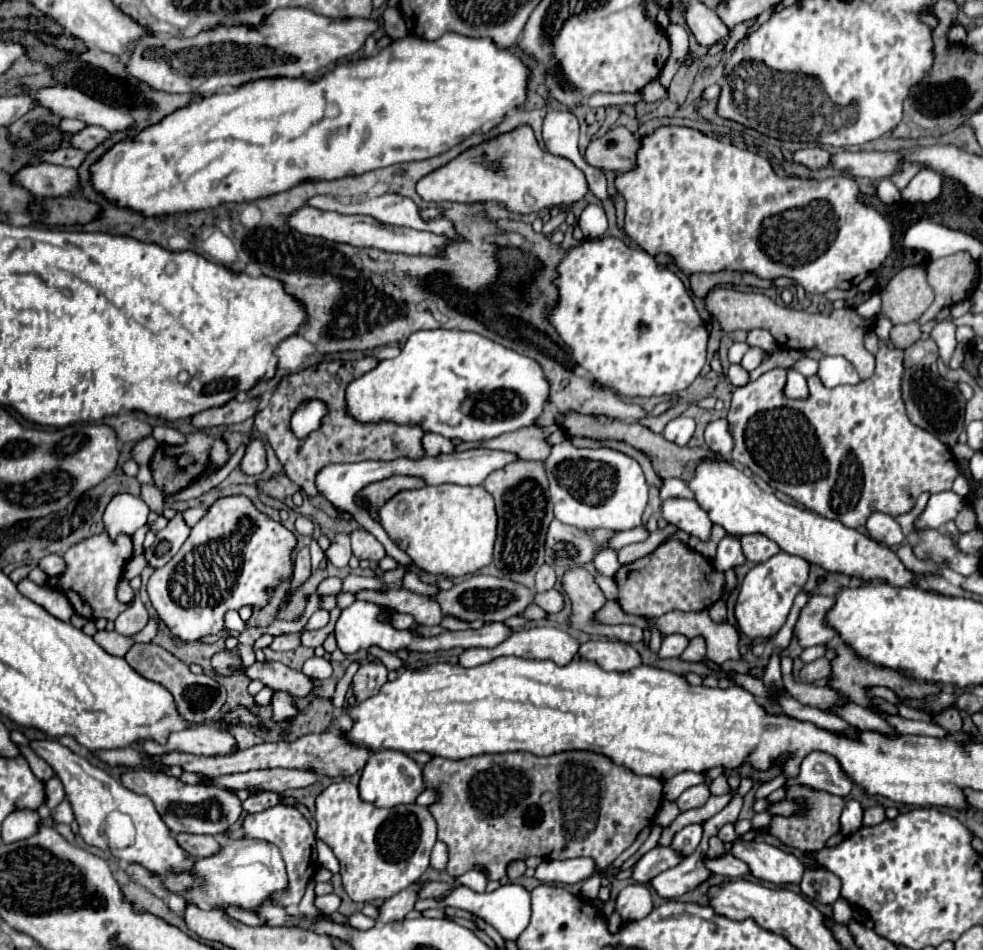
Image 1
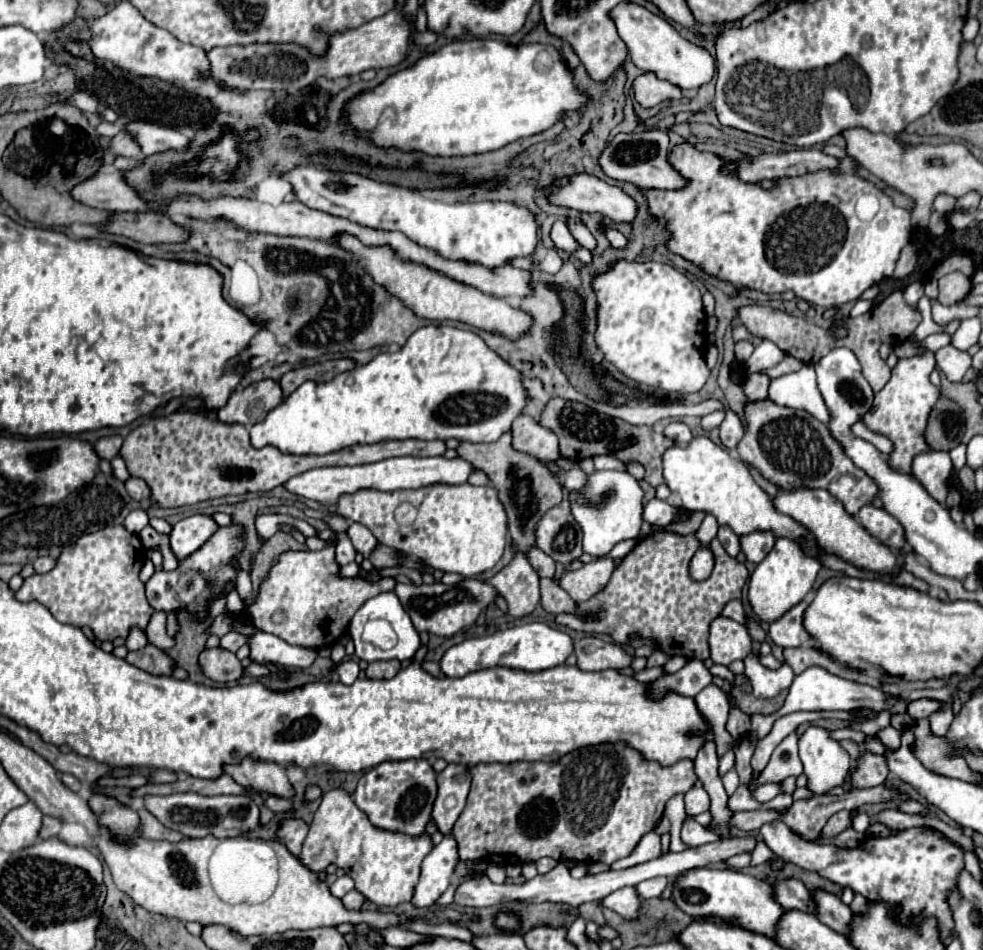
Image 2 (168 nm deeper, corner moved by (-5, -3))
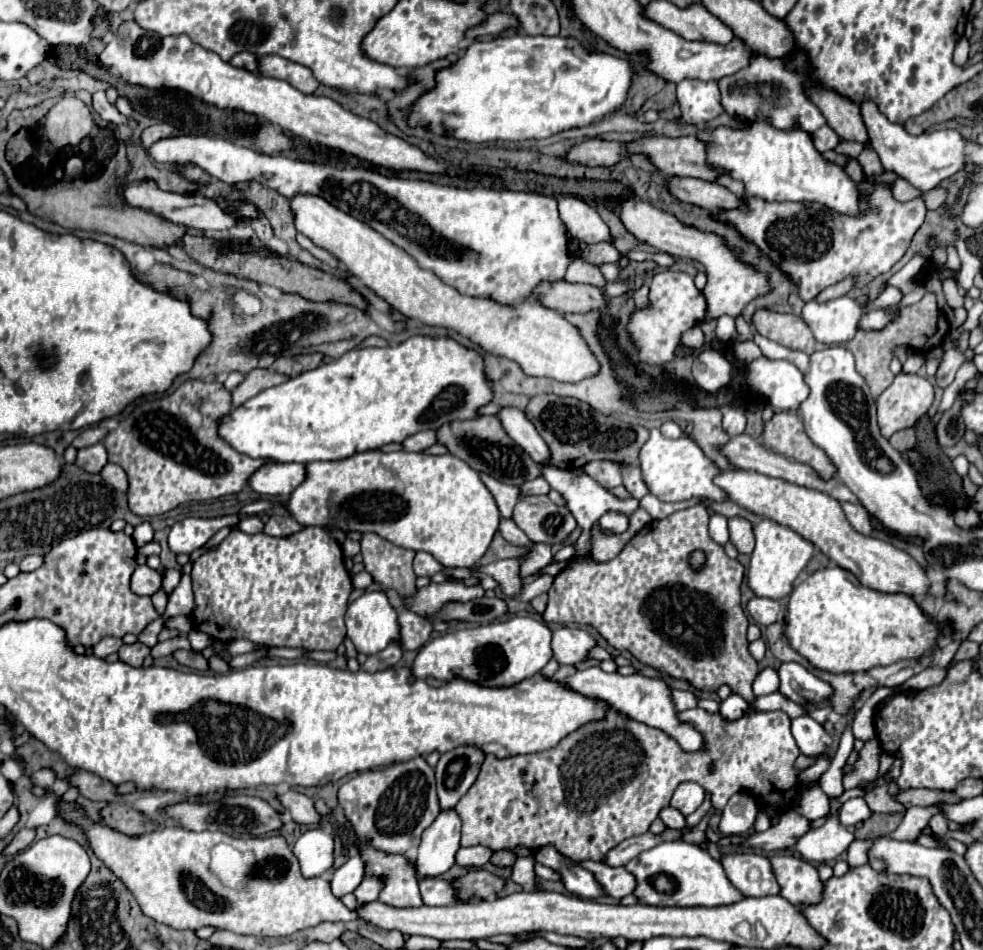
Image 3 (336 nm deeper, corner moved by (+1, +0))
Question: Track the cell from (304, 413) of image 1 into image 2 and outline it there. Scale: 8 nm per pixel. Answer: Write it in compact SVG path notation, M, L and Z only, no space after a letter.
M430 325L430 327L422 327L418 329L416 333L410 335L410 339L406 341L406 345L396 351L396 353L378 353L372 361L368 361L366 365L360 365L360 367L354 367L346 373L340 373L336 375L334 379L330 381L324 381L324 383L316 383L316 381L304 381L294 393L290 393L290 397L286 397L280 405L276 405L272 411L268 411L266 419L260 421L260 423L254 423L250 427L250 439L252 439L252 445L256 449L260 447L266 447L266 445L272 445L276 447L278 451L282 453L288 453L288 455L326 455L326 453L334 453L334 451L340 451L340 449L346 449L346 447L352 447L352 445L372 445L372 443L380 443L380 441L390 441L390 439L458 439L458 441L470 441L470 443L490 443L490 441L498 441L498 437L506 431L510 431L512 427L512 421L522 413L522 407L526 405L528 401L528 391L522 387L522 381L520 381L520 373L508 365L498 353L494 353L476 333L472 331L462 331L462 329L456 329L456 327L448 327L448 325Z

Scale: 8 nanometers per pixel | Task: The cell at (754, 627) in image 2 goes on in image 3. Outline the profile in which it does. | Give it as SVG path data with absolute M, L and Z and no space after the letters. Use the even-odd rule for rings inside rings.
M696 504L664 520L646 524L610 562L596 564L590 556L570 560L548 590L550 598L542 618L548 624L588 624L616 650L628 650L636 660L670 678L688 680L694 688L706 692L728 684L732 692L740 694L746 702L752 702L752 682L758 674L758 664L748 652L746 630L750 620L746 618L740 602L744 566L730 556L726 560L724 548L708 536L708 518L710 514L706 506ZM696 548L706 552L706 566L700 572L692 572L688 566L688 554Z

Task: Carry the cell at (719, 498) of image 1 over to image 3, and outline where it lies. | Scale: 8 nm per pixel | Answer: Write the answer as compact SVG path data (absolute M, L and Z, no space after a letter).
M650 430L648 442L640 450L640 468L650 492L662 502L680 502L690 498L708 498L714 502L728 500L728 494L714 484L714 478L720 474L720 468L702 452L702 448L690 436L670 440L664 438L660 430Z

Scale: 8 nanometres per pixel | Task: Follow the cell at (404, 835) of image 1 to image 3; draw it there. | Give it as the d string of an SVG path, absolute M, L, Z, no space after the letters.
M346 822L344 826L338 826L340 828L340 840L342 840L342 846L346 852L350 852L352 848L358 850L358 854L362 856L364 860L364 866L366 866L366 872L364 876L370 878L370 876L376 876L376 878L382 878L384 880L384 886L380 890L380 896L378 900L388 904L388 906L396 906L396 908L404 908L404 906L420 906L422 904L422 898L420 898L420 890L418 890L418 878L416 878L416 870L412 866L412 860L406 856L406 854L388 854L384 850L378 850L370 844L370 840L366 838L358 838L354 834L354 826L350 822Z

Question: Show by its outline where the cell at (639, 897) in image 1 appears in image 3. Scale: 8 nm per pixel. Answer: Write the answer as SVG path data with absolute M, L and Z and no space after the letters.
M544 846L536 852L536 860L544 866L554 868L560 876L564 886L568 888L568 892L580 896L580 898L590 898L590 900L598 900L602 896L606 896L604 886L596 880L596 876L580 866L572 866L568 858L564 858L560 852L552 850L552 846Z

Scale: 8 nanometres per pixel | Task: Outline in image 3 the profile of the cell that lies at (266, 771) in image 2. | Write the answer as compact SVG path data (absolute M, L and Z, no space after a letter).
M292 788L278 794L278 800L286 810L290 810L292 818L298 824L312 824L312 822L320 820L320 814L314 810L314 800L296 792L296 790L292 790Z

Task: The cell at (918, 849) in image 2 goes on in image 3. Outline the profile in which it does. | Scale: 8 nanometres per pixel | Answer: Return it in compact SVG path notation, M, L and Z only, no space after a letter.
M748 792L734 794L722 814L720 820L720 832L722 834L746 834L748 830L754 830L758 814L758 800Z

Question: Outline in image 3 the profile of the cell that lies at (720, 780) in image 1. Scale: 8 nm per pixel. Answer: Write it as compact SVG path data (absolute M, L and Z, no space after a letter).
M674 690L672 698L674 698L674 704L676 704L676 710L680 710L680 712L692 710L692 708L698 706L698 698L690 690Z

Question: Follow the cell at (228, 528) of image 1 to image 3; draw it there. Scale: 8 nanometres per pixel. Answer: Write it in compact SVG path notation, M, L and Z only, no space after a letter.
M138 566L132 574L132 592L138 596L154 596L162 590L162 574L150 566Z

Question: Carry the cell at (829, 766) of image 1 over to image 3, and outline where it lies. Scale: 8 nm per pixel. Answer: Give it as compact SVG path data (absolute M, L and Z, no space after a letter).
M810 716L794 718L792 720L792 736L798 744L800 754L804 754L804 756L820 760L828 754L828 748L822 740L826 736L826 730L814 718L810 718Z

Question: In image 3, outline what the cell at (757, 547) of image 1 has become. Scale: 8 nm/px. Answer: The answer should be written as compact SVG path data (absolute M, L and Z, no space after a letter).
M730 518L728 528L730 528L730 542L736 546L736 550L740 554L752 554L752 550L754 550L752 524L744 518Z

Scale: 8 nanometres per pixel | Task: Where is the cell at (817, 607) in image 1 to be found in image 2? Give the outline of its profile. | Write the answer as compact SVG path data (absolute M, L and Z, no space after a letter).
M808 599L794 605L790 611L786 611L778 621L770 623L770 639L774 639L780 647L800 647L804 641L810 639L808 631L802 625L804 609L808 607Z

